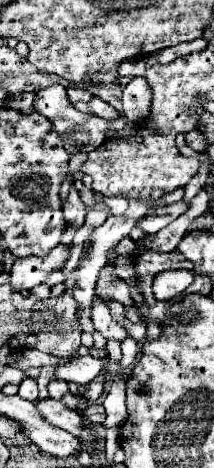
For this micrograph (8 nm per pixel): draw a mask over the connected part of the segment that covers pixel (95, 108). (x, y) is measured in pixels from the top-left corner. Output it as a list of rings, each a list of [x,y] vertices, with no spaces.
[[[92,98],[90,102],[76,102],[74,104],[78,110],[82,110],[82,112],[88,112],[88,114],[98,114],[98,116],[102,116],[102,118],[110,118],[110,120],[114,120],[114,118],[118,118],[118,112],[110,106],[110,104],[106,104],[104,100],[100,100],[100,98]]]

